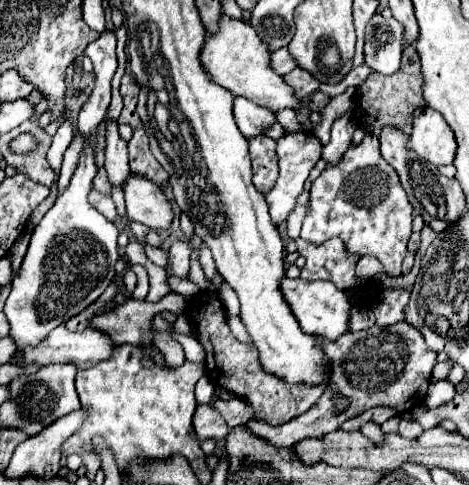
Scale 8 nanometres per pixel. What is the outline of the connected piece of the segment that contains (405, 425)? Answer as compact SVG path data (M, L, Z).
M400 420L398 424L398 434L404 438L416 438L420 436L420 432L422 432L422 426L414 420Z

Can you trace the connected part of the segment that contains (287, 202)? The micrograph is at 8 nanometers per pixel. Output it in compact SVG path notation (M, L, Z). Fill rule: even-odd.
M286 132L276 142L276 156L278 156L280 176L278 176L274 188L266 194L266 202L270 206L270 216L272 216L272 224L274 226L278 226L280 222L284 222L288 218L288 214L294 210L296 198L304 190L304 182L306 182L310 170L320 160L320 152L322 152L322 144L320 144L320 140L312 132L292 132L292 134Z

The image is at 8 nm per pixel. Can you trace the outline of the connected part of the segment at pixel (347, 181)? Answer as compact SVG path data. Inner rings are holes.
M366 134L360 146L350 146L344 160L328 166L310 188L310 208L302 224L300 238L322 244L330 238L342 238L356 256L374 256L388 276L400 276L400 264L406 256L406 244L412 234L412 204L396 176L380 154L380 142Z

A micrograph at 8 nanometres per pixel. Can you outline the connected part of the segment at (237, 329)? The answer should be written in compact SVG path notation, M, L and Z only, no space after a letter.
M228 316L228 326L230 326L230 330L232 330L232 334L236 338L240 338L242 342L252 344L252 340L250 340L250 336L248 336L248 332L246 332L246 328L244 328L244 324L242 324L242 320L238 316Z

